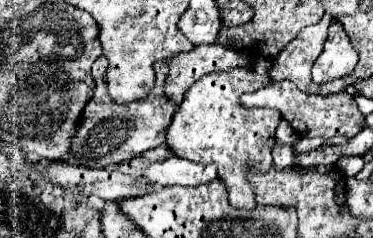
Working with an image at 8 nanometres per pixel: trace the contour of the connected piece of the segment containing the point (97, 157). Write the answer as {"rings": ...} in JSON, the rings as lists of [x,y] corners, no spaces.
{"rings":[[[103,55],[92,65],[92,76],[96,83],[95,93],[93,99],[85,105],[85,109],[81,113],[77,131],[71,137],[71,147],[69,147],[71,159],[75,159],[75,163],[89,167],[89,169],[103,169],[111,163],[121,163],[125,159],[141,155],[147,149],[163,145],[165,129],[169,127],[173,111],[175,111],[175,105],[169,103],[163,93],[163,83],[169,73],[169,69],[163,61],[157,61],[153,67],[157,79],[155,79],[155,87],[151,89],[151,93],[145,99],[133,101],[129,105],[117,105],[109,99],[105,85],[103,85],[105,65],[107,65],[107,59]]]}

